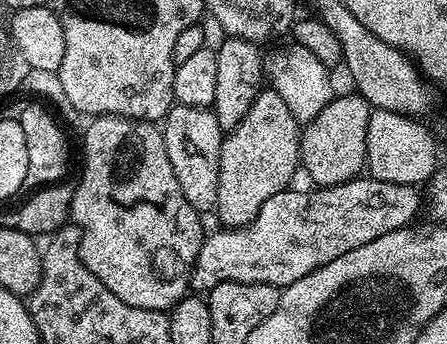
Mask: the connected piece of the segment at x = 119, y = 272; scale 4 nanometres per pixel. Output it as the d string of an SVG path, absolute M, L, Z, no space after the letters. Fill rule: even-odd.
M96 117L88 122L87 130L83 133L83 174L75 185L70 215L70 220L81 230L79 258L85 263L85 267L89 267L89 271L93 271L93 275L97 275L97 279L101 279L101 283L105 283L105 287L109 287L109 291L113 291L113 295L117 295L117 299L121 299L121 303L129 303L129 307L170 311L188 292L191 284L191 269L195 266L205 236L203 225L199 222L201 214L191 206L189 199L185 199L181 183L177 183L177 175L173 175L173 165L169 163L169 155L165 152L163 130L158 124L128 117Z

